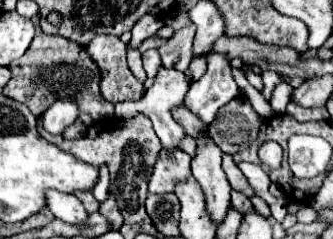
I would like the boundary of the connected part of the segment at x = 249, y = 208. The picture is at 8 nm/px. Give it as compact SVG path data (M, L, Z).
M233 191L233 193L231 193L231 205L233 205L233 209L239 211L241 215L255 211L253 205L251 205L251 201L249 201L249 197L243 195L243 193L239 193L239 191Z

